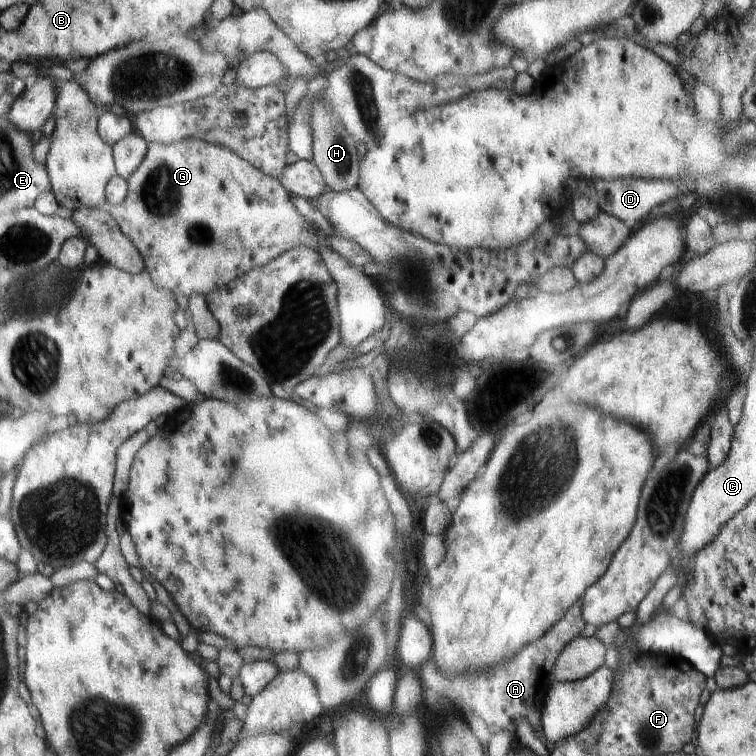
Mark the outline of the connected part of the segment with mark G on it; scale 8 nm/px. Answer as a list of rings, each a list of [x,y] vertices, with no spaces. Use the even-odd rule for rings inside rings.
[[[186,139],[168,144],[149,143],[144,160],[127,180],[127,197],[122,201],[122,204],[109,206],[108,212],[112,215],[112,218],[115,218],[118,228],[124,233],[124,236],[138,249],[143,258],[144,270],[151,274],[156,284],[172,291],[172,294],[176,294],[177,297],[181,296],[184,300],[192,295],[205,297],[210,293],[214,293],[216,289],[222,288],[236,280],[236,278],[250,273],[252,269],[268,265],[290,249],[295,247],[314,248],[313,224],[302,213],[299,213],[290,198],[289,192],[282,187],[278,179],[264,174],[259,167],[252,166],[252,163],[240,158],[235,151],[205,143],[198,139]]]

